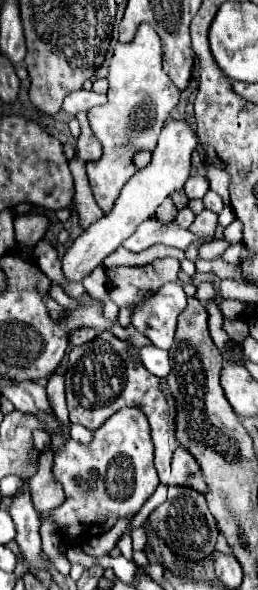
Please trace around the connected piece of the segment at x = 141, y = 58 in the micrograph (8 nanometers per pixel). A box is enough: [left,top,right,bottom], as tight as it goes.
[86,24,180,212]

